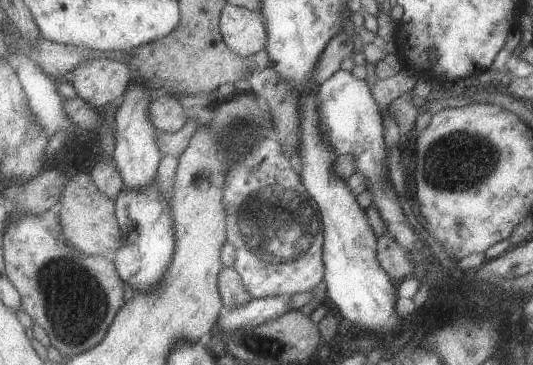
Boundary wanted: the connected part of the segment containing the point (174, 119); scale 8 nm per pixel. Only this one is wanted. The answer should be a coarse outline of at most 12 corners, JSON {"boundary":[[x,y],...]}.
{"boundary":[[178,95],[157,97],[150,115],[158,130],[178,131],[188,118]]}

